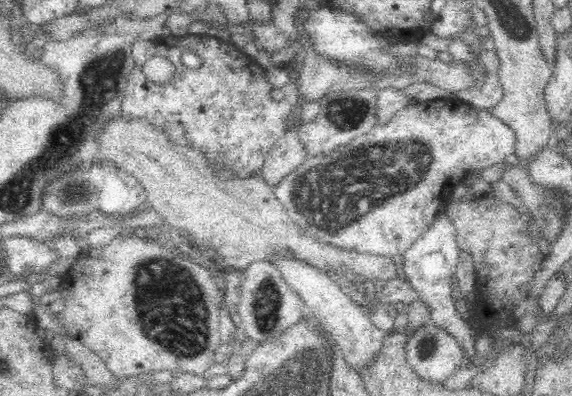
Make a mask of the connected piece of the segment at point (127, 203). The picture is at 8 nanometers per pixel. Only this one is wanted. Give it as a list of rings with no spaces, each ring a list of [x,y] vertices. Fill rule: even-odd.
[[[103,162],[103,164],[89,164],[89,170],[69,170],[65,176],[59,176],[57,180],[53,180],[45,192],[43,192],[43,204],[41,209],[51,211],[59,217],[75,217],[79,218],[88,215],[91,211],[105,212],[107,215],[127,215],[134,212],[139,204],[143,204],[147,200],[143,185],[128,171],[119,170],[115,164]]]

